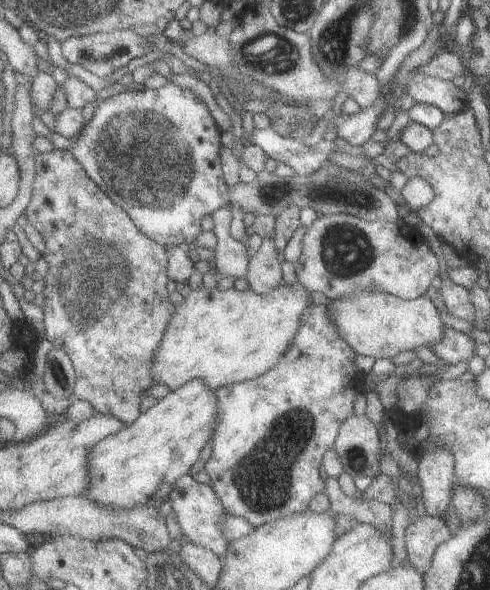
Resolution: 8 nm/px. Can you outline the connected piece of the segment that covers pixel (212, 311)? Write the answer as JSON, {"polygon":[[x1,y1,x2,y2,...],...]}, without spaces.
{"polygon":[[301,282,294,286,284,284,268,294,260,294,252,289,240,291,232,287,218,290,217,287,209,289,201,284,193,285,192,292,177,306,165,340,157,350,153,362,153,377,158,384,168,385,173,391,196,379,204,379,217,391,221,387,236,385,266,374,284,358,297,337,302,317,306,309,313,305,311,293]]}

